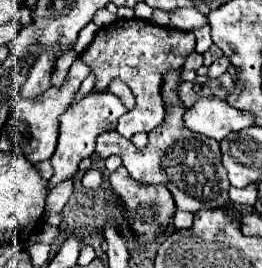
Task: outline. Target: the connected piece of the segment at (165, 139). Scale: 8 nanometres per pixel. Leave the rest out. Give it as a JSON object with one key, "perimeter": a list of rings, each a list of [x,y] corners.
{"perimeter":[[[174,69],[164,75],[160,93],[166,107],[166,119],[160,123],[160,127],[150,131],[150,141],[144,149],[138,149],[130,139],[122,137],[118,131],[108,131],[98,137],[96,153],[102,159],[110,155],[122,157],[122,163],[128,169],[128,173],[140,183],[166,185],[166,189],[172,193],[176,201],[176,209],[180,211],[196,213],[202,209],[226,207],[230,181],[222,165],[218,141],[212,141],[210,137],[200,137],[192,133],[190,129],[184,129],[182,115],[186,113],[186,107],[182,105],[180,95],[178,95],[178,89],[182,83],[180,73],[182,69]]]}

